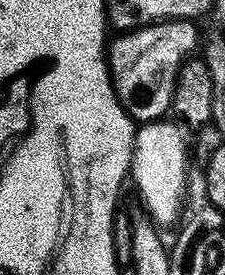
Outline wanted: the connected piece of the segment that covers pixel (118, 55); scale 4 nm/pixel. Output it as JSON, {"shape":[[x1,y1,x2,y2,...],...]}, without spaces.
{"shape":[[161,20,157,24,148,24,142,28,134,28,131,32,122,32,116,38,117,41,110,43,107,48,109,71,113,78,113,89,121,99,121,105,126,112,133,117,138,125,152,124,160,121,164,112,168,113,173,107,173,95,175,94,175,82,179,70,185,61,198,51,197,27,191,20]]}

